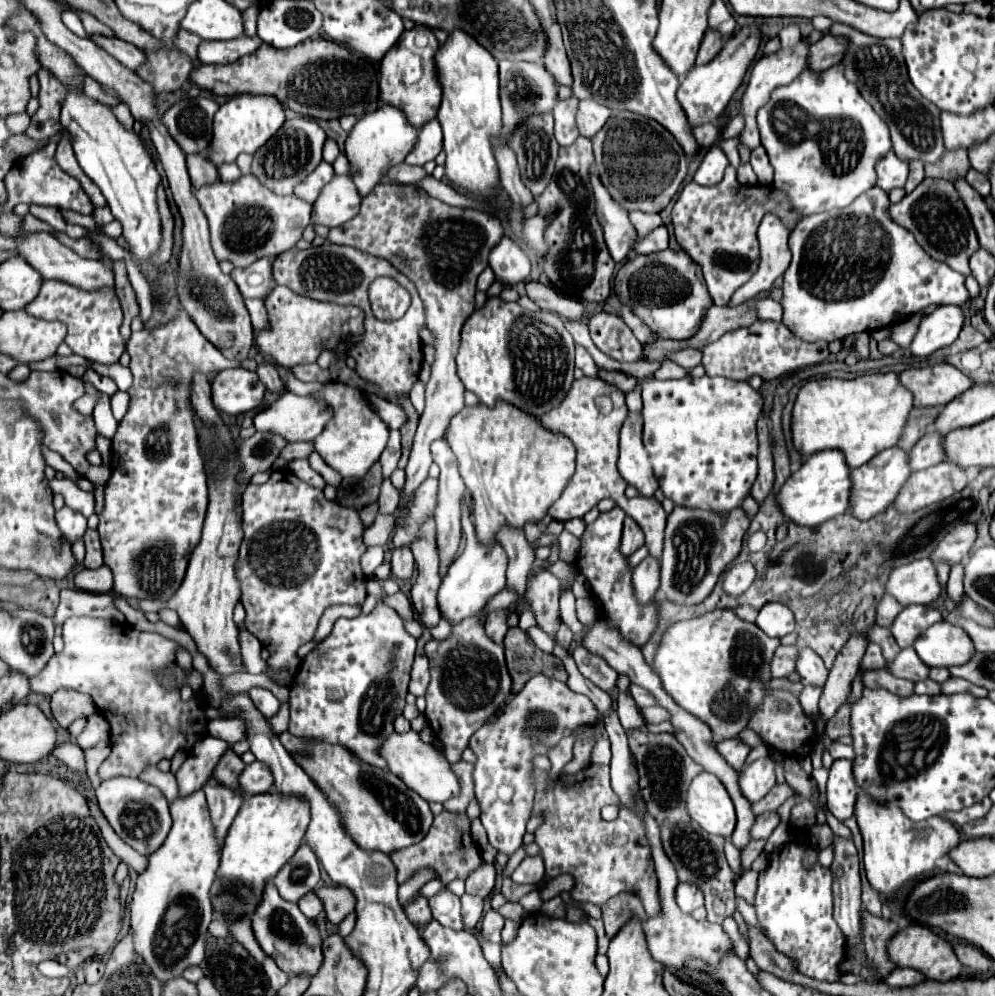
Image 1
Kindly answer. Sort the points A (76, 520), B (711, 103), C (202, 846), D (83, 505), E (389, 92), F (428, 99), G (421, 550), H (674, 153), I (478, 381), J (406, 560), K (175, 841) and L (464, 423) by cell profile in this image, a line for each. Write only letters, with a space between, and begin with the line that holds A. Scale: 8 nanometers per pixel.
A
B
C K
D
E F
G
H
I
J
L

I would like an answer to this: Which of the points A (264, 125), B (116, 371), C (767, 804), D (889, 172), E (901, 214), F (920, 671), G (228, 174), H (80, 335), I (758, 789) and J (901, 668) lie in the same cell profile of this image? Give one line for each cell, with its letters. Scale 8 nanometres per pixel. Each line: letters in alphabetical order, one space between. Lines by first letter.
A
B
C
D
E
F J
G
H
I

